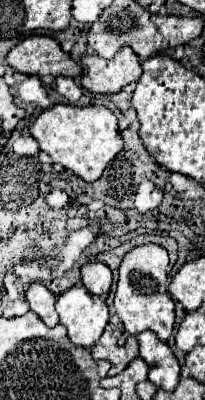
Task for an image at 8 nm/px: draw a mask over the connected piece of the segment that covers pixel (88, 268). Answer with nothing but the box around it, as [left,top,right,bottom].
[82,261,112,297]

